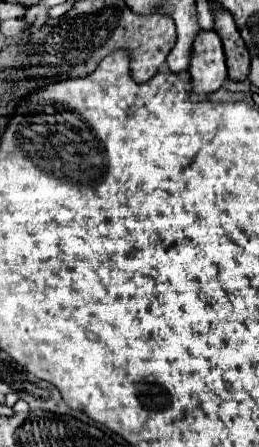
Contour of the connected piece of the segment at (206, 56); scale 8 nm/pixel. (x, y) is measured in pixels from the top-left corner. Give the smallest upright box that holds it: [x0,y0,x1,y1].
[191,30,227,94]

